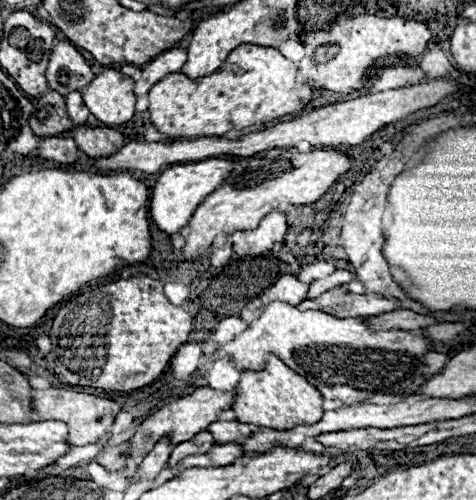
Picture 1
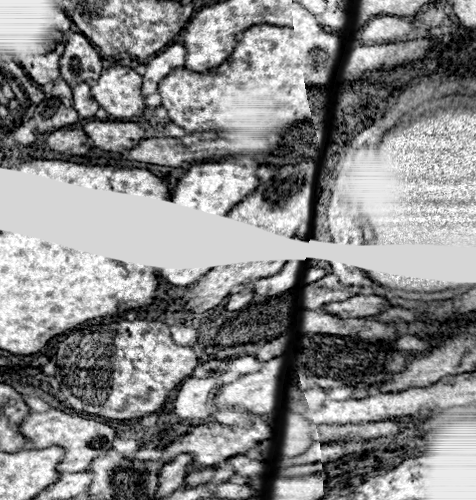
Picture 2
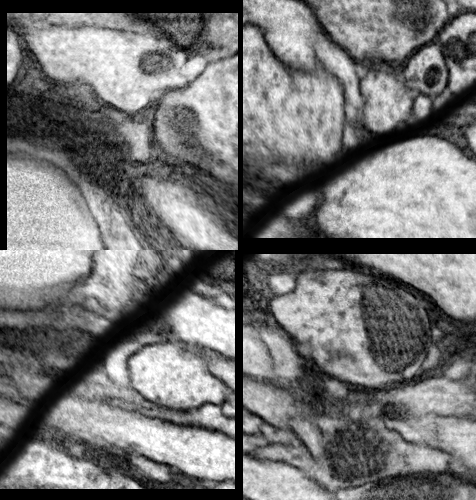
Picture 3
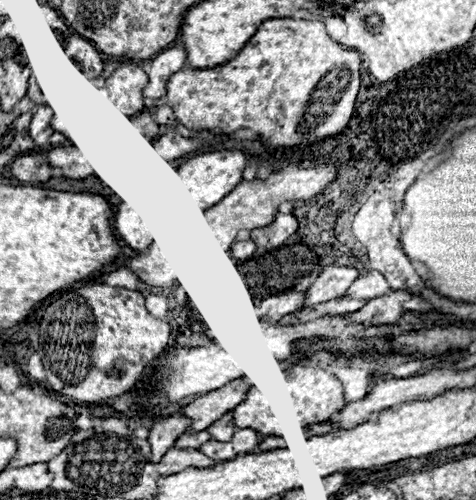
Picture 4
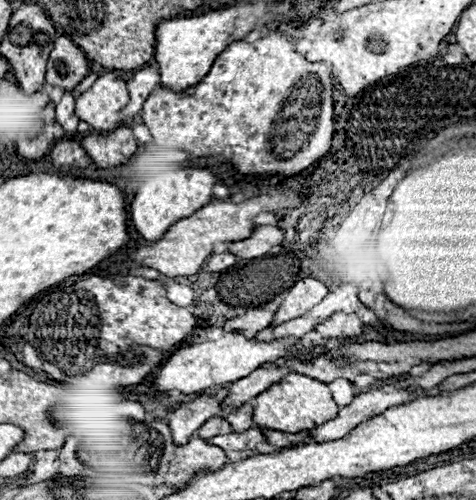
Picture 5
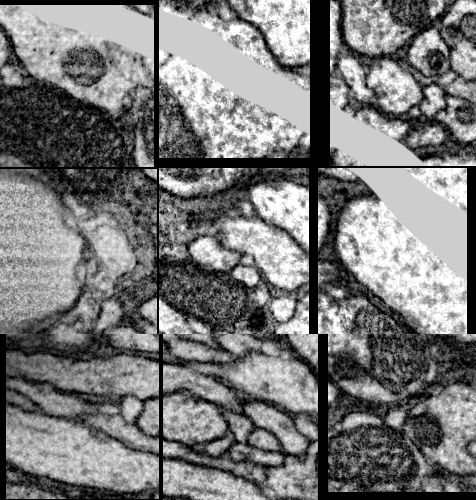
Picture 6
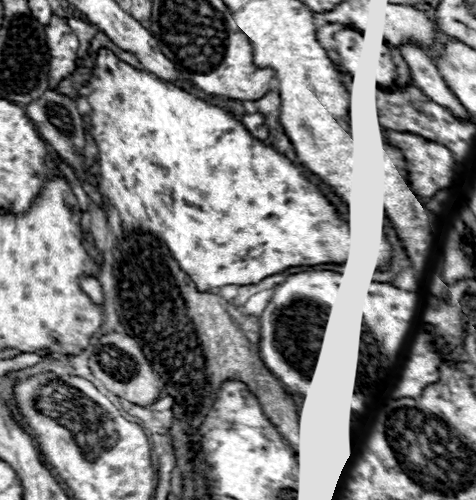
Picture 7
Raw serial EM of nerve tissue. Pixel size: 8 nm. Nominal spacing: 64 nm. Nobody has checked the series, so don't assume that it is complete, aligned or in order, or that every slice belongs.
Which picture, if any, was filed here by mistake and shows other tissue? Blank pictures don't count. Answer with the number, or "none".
7

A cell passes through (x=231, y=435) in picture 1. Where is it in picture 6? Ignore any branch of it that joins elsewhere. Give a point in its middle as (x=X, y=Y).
(x=237, y=425)

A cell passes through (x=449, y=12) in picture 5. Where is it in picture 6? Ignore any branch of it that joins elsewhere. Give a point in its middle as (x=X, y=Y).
(x=84, y=60)

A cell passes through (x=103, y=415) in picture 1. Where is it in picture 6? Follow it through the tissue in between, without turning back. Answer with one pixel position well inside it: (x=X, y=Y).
(x=440, y=425)

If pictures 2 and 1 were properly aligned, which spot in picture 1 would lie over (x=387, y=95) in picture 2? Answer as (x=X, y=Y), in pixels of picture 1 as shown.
(x=402, y=134)

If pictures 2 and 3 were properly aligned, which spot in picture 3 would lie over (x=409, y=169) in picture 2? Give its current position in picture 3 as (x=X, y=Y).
(x=51, y=215)

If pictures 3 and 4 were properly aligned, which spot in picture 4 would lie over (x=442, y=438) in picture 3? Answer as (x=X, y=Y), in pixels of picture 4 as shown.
(x=18, y=454)

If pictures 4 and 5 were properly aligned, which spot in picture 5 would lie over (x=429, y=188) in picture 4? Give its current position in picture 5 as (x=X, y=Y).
(x=409, y=197)

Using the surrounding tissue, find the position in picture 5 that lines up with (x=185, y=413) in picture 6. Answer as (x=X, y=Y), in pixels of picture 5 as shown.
(x=293, y=402)

